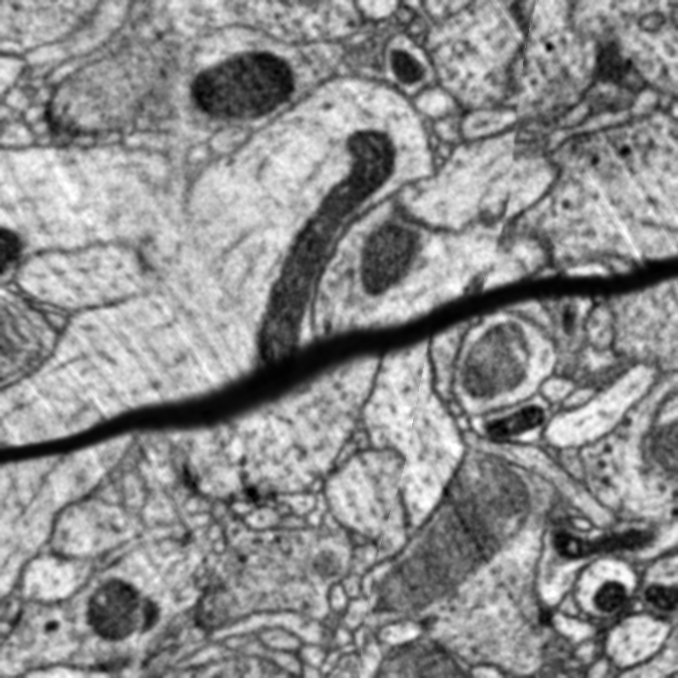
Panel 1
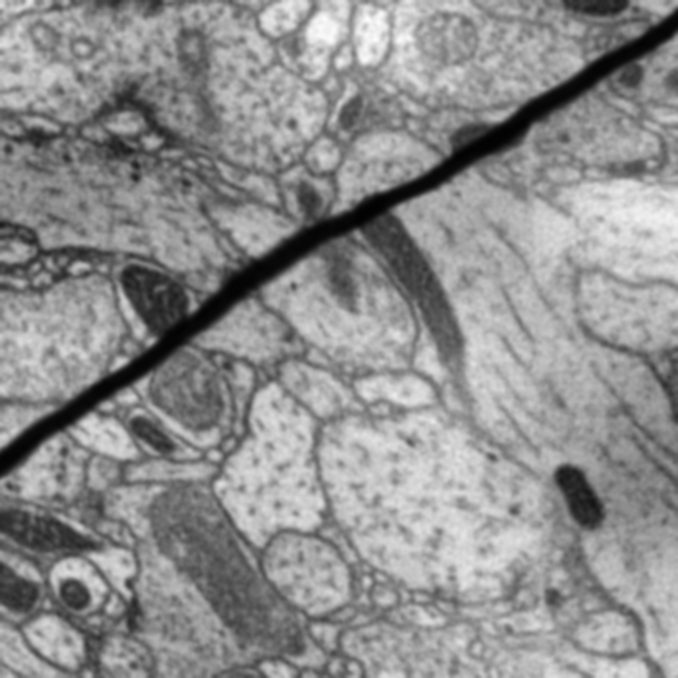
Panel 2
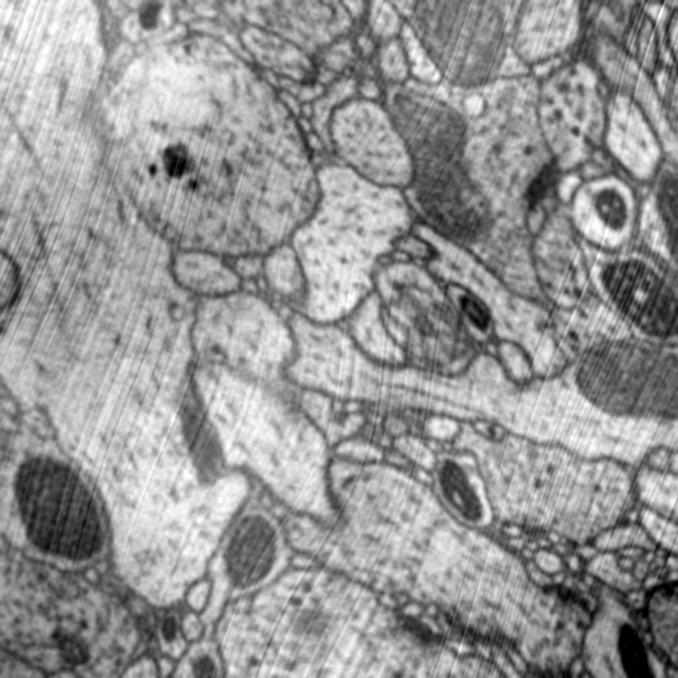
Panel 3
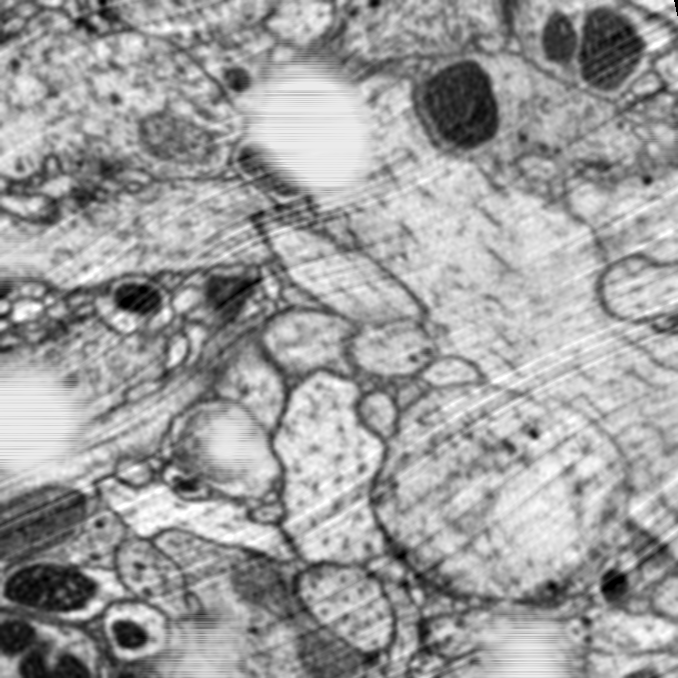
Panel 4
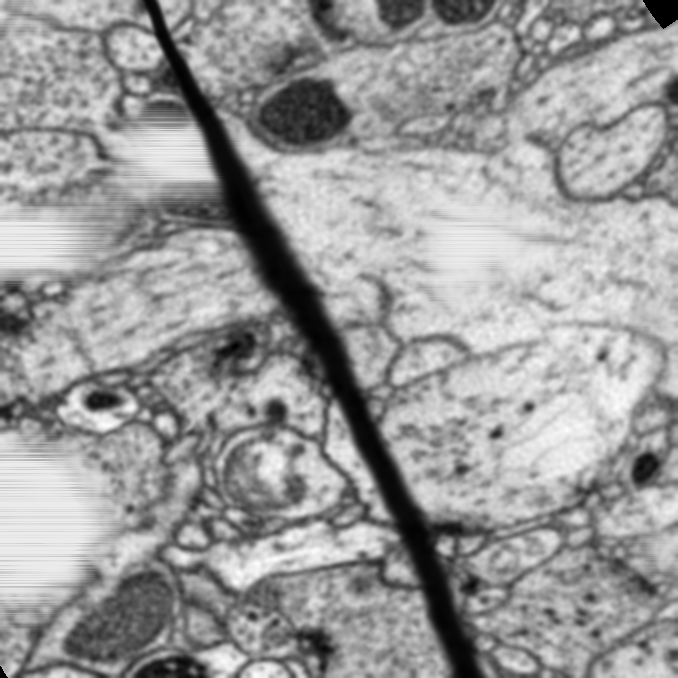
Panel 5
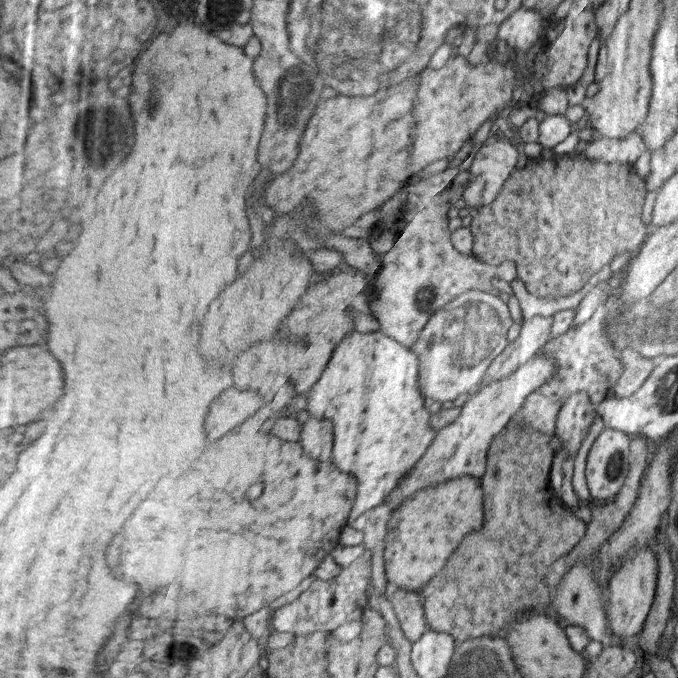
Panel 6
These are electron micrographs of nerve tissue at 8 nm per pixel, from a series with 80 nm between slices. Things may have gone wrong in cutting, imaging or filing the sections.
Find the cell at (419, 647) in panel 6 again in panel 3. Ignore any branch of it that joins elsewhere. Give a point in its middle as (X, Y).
(423, 68)

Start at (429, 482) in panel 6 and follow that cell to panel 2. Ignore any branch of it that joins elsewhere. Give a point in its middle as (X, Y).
(102, 435)

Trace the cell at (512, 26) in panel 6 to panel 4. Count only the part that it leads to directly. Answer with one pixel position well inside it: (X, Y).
(32, 208)

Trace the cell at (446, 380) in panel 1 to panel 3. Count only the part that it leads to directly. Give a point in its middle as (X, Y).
(367, 328)

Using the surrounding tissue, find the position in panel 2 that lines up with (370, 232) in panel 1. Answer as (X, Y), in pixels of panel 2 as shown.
(352, 254)

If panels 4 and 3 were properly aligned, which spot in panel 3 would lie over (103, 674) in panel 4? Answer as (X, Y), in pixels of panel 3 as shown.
(648, 181)

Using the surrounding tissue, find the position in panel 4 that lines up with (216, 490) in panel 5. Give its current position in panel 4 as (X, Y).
(167, 445)

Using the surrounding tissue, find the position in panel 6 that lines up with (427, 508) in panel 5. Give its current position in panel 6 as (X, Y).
(325, 518)

